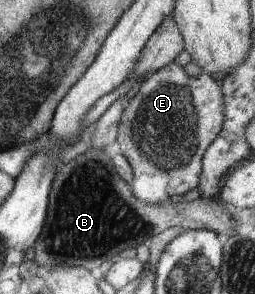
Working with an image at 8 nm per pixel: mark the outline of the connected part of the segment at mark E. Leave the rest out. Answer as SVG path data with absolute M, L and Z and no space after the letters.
M171 61L142 80L133 91L129 104L121 111L116 140L121 155L129 162L133 180L129 183L133 198L145 203L165 202L171 196L184 195L196 188L205 149L219 134L223 122L223 101L219 84L210 74L188 76L183 67Z

